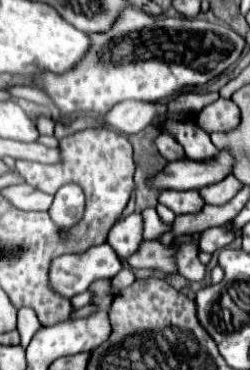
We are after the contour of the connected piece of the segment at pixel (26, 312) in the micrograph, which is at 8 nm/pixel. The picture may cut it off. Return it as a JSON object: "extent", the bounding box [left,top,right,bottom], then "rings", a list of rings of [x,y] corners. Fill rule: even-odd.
{"extent":[17,308,35,346],"rings":[[[19,308],[19,318],[17,318],[17,328],[21,332],[21,346],[27,346],[29,340],[33,338],[35,330],[35,310],[33,308]]]}

